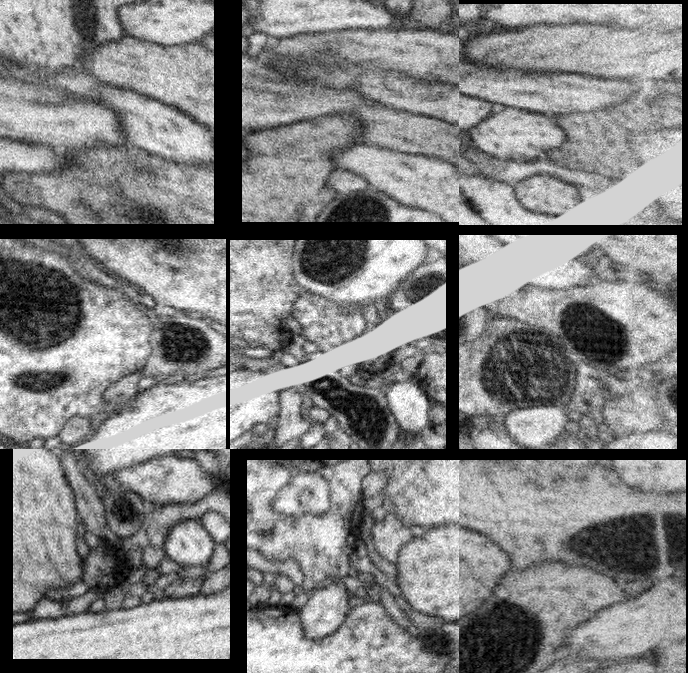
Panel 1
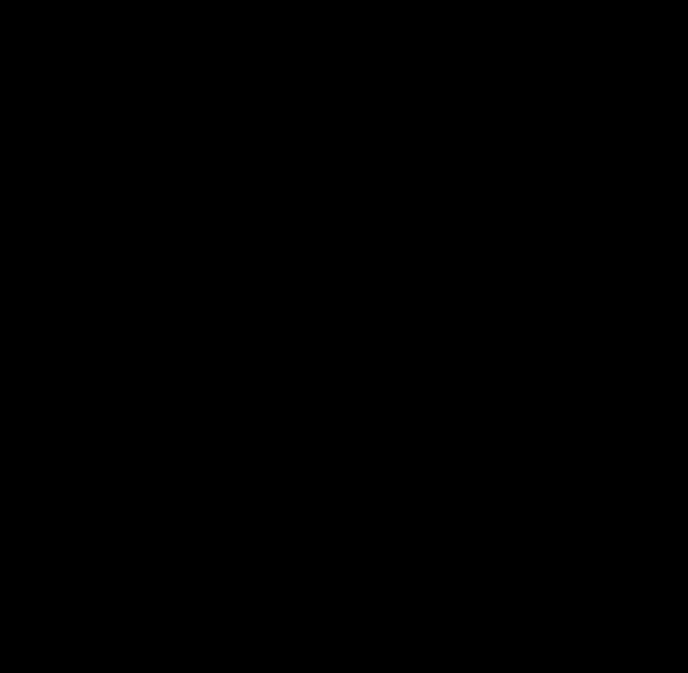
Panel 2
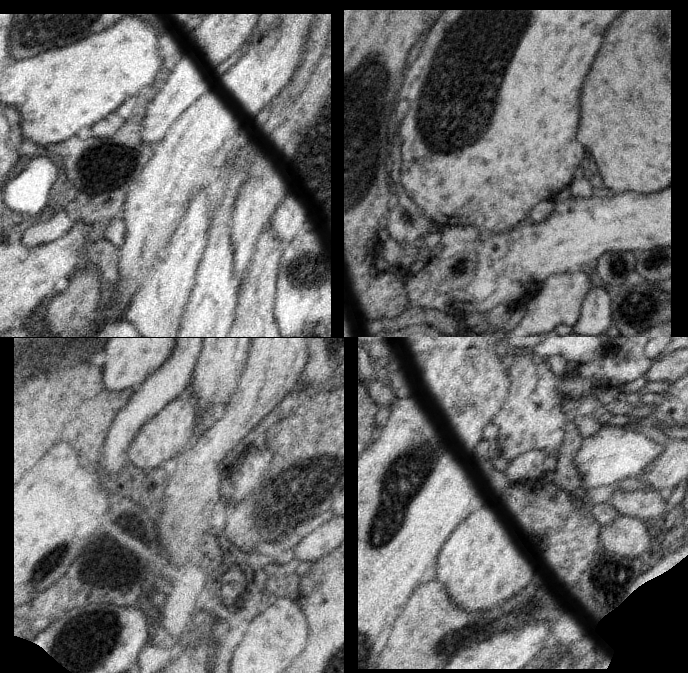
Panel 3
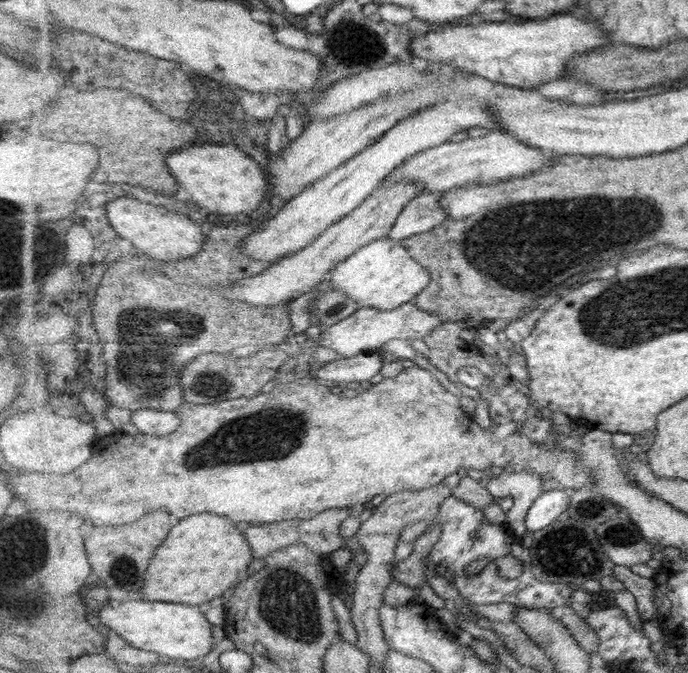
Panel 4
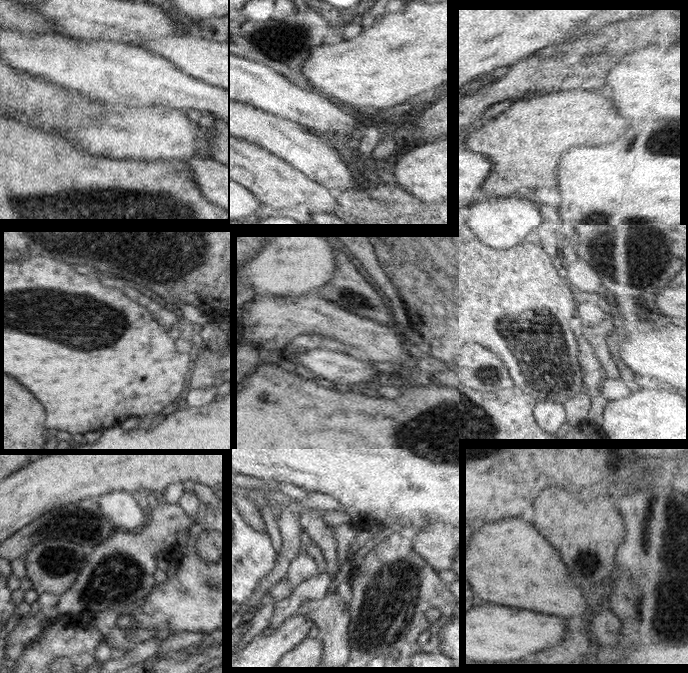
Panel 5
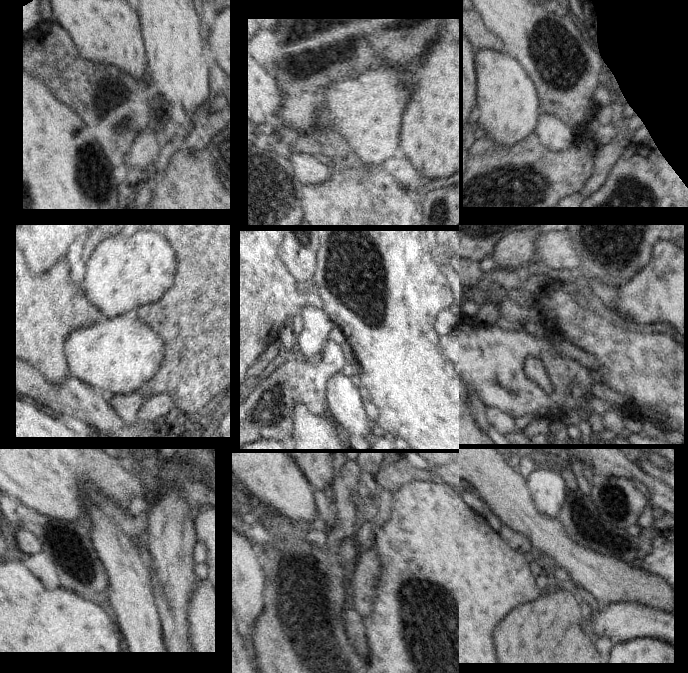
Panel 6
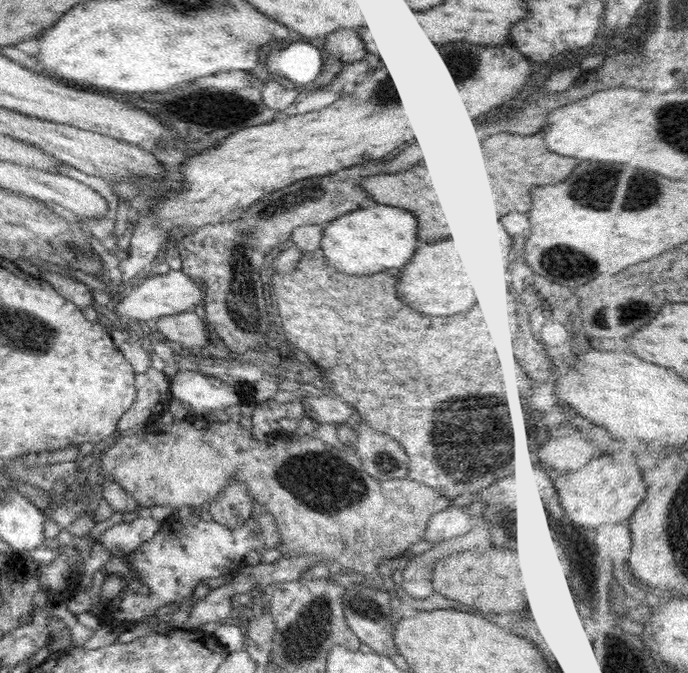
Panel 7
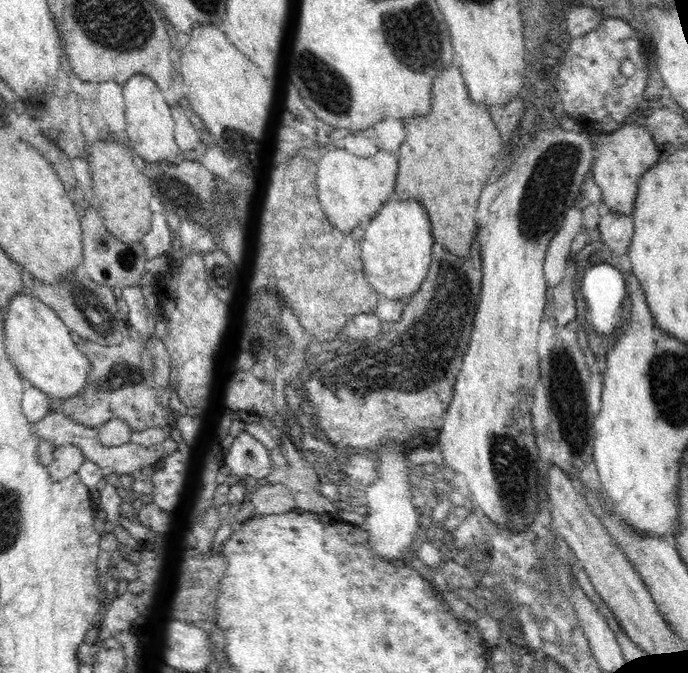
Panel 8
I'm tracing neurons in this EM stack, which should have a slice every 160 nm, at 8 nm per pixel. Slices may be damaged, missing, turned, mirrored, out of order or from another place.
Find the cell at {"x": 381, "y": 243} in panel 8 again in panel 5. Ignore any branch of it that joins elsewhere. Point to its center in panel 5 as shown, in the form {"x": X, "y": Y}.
{"x": 442, "y": 170}

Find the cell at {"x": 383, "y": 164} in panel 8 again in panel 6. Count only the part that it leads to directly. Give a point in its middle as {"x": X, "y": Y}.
{"x": 135, "y": 272}

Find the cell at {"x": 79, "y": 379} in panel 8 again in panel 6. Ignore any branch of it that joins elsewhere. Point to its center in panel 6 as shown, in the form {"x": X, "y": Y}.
{"x": 510, "y": 106}

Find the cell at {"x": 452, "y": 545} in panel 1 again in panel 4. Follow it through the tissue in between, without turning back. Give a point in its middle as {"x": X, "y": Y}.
{"x": 202, "y": 558}

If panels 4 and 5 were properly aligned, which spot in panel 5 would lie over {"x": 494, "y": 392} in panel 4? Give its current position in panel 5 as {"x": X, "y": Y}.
{"x": 195, "y": 394}

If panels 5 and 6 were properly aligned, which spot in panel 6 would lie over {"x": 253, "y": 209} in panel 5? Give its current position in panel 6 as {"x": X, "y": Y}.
{"x": 208, "y": 469}

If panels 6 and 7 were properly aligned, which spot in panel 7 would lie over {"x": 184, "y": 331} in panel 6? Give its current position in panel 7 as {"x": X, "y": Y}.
{"x": 358, "y": 289}

